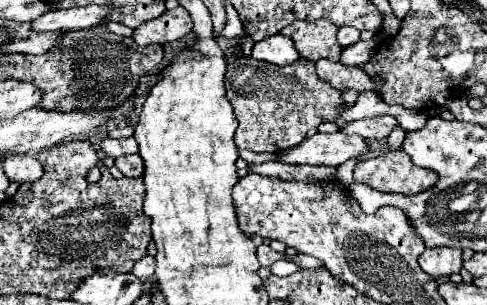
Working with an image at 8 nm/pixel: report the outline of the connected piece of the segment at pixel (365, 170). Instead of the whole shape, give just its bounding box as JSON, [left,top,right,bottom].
[353,150,435,194]

